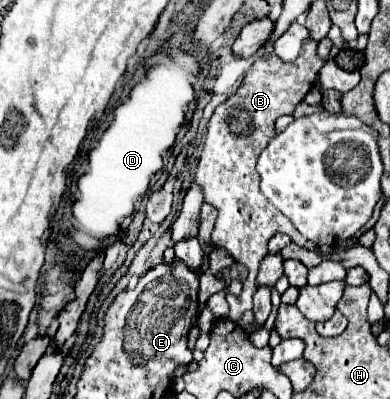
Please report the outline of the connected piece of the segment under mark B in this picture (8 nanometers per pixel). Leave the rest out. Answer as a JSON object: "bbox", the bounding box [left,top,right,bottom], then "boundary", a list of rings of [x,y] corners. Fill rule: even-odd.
{"bbox":[194,40,324,322],"boundary":[[[314,40],[306,42],[296,62],[282,62],[274,54],[260,56],[248,70],[242,86],[224,104],[216,108],[216,112],[208,122],[208,134],[194,180],[202,184],[204,200],[218,210],[218,218],[212,230],[212,244],[218,248],[226,248],[236,262],[248,266],[250,270],[248,278],[244,280],[242,294],[226,296],[230,304],[228,318],[234,322],[240,318],[242,312],[252,310],[258,264],[268,254],[266,244],[270,236],[274,236],[276,232],[284,232],[292,238],[292,242],[320,252],[318,246],[306,242],[306,238],[298,234],[294,224],[284,214],[274,210],[274,206],[270,206],[270,202],[264,198],[264,194],[258,188],[256,160],[258,154],[266,148],[266,142],[276,134],[274,132],[276,118],[294,112],[294,108],[304,100],[306,92],[314,86],[322,66],[324,60],[318,58]]]}

